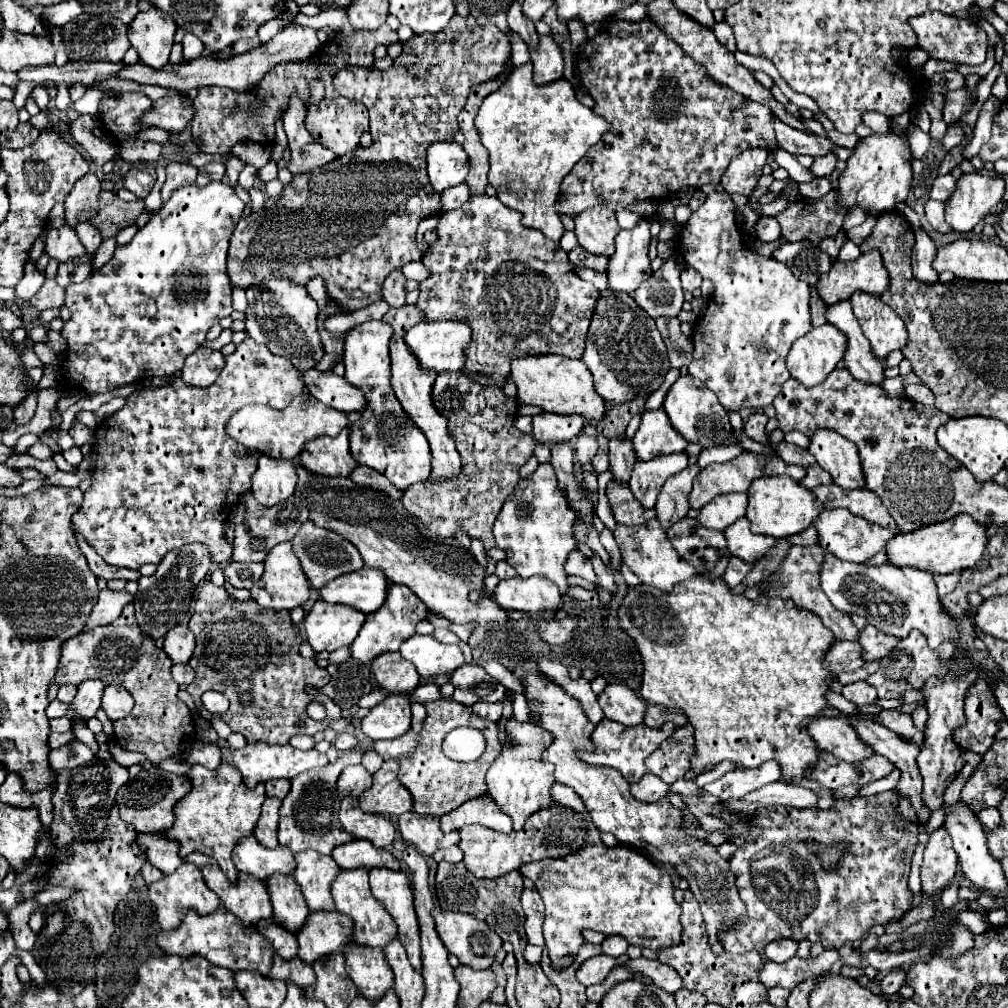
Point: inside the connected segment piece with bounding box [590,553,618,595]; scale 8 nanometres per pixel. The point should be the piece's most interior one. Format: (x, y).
(605, 579)

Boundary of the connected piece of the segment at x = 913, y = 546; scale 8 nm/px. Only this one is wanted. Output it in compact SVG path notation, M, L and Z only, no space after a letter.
M958 515L948 523L936 523L910 533L898 533L886 543L886 555L894 567L914 567L932 575L948 575L974 567L984 553L986 541L986 527L980 527L980 523L976 523L970 515Z

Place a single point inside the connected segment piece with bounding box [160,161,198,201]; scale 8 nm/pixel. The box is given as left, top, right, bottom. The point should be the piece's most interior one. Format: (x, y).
(177, 174)

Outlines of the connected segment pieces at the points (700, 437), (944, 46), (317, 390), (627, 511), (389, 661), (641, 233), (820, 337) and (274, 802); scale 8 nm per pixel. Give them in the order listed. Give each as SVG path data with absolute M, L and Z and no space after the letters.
M690 375L680 377L670 387L662 409L666 411L672 427L690 443L698 443L700 447L718 447L718 445L724 445L724 441L728 437L732 437L728 411L724 411L724 407L718 403L718 399L716 399L716 395L712 391L702 389L700 383L696 387L694 379Z
M928 11L910 19L912 29L918 35L918 45L928 51L934 59L954 61L954 63L966 63L966 65L980 65L986 59L986 31L974 23L968 23L966 19L958 19L954 15Z
M312 369L312 371L302 373L302 381L304 381L308 393L328 407L334 407L344 413L350 413L350 411L362 413L366 409L364 393L360 389L356 389L344 377L334 375L332 371L322 373L318 369Z
M610 481L606 485L606 497L610 501L610 507L612 507L612 513L618 525L636 527L654 517L654 511L644 511L640 503L636 503L628 487L620 487L618 483Z
M384 653L372 659L372 673L378 685L388 693L410 693L420 683L416 667L402 659L400 653Z
M646 217L632 231L620 231L616 237L616 253L608 265L608 289L612 293L632 295L652 275L648 259L648 227L652 219L662 221L662 217Z
M834 325L814 327L808 335L796 339L792 345L786 367L790 375L806 387L820 385L846 351L846 335Z
M266 797L266 801L262 803L262 813L256 821L254 827L254 837L264 843L264 847L278 847L278 839L276 839L276 829L278 829L278 809L280 809L282 801L276 797Z

